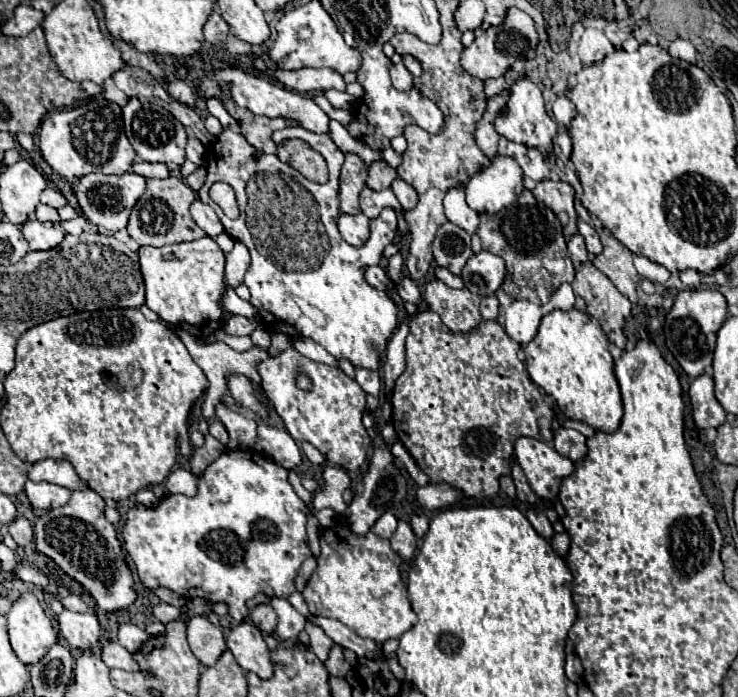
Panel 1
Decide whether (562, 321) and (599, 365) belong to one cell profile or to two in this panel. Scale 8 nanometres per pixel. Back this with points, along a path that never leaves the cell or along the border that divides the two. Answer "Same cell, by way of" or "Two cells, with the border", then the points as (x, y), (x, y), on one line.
Same cell, by way of (584, 344)

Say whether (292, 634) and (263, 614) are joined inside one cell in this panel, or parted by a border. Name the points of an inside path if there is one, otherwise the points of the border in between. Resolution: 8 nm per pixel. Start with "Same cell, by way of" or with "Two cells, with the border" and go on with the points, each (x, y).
Two cells, with the border (270, 604), (274, 608), (274, 611), (278, 616), (278, 626), (276, 627), (275, 634)

